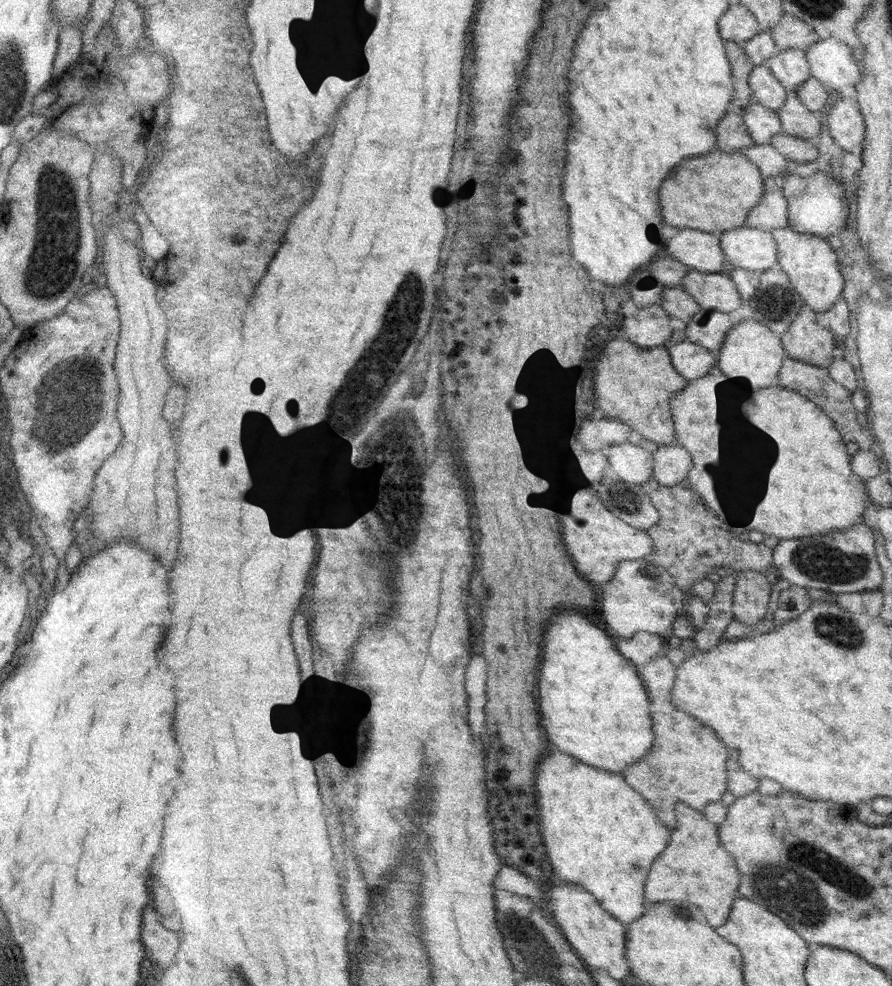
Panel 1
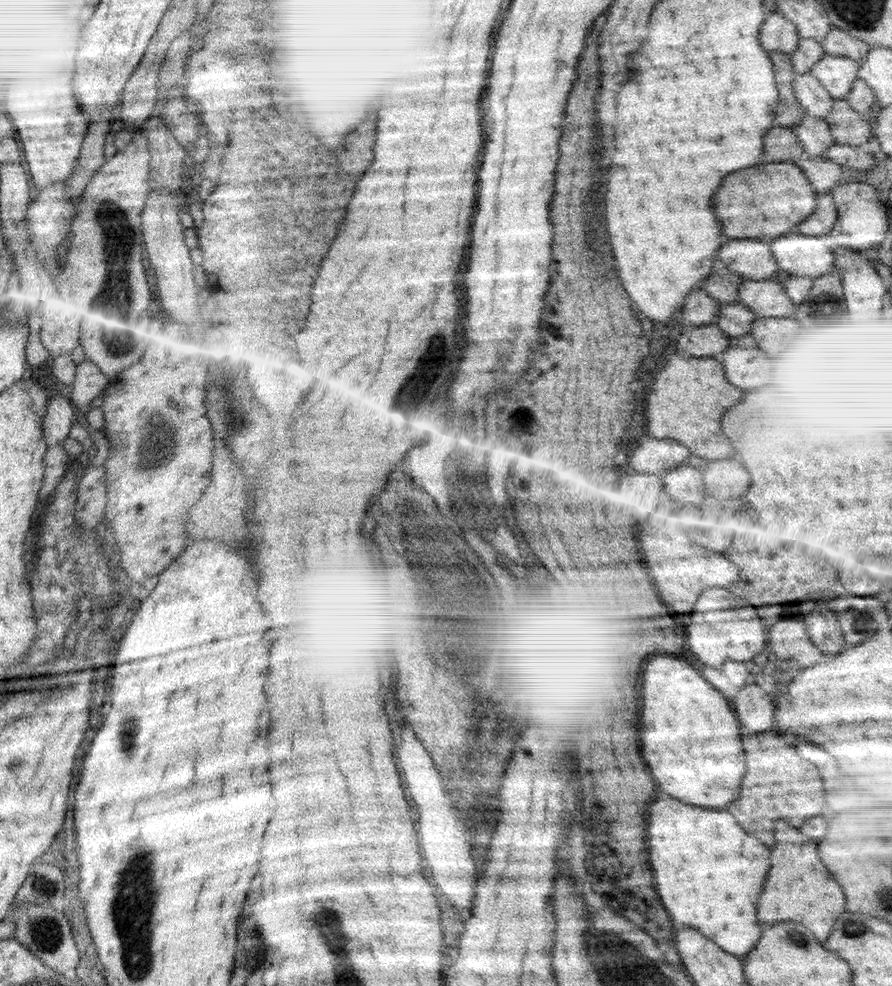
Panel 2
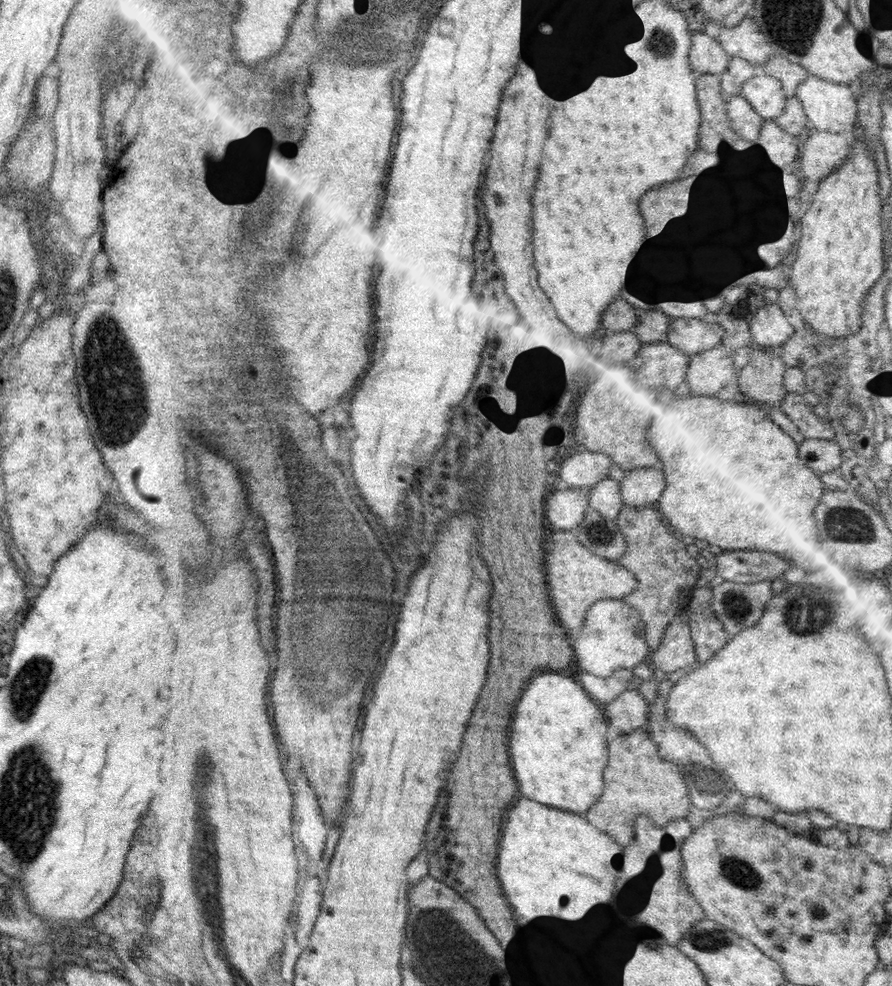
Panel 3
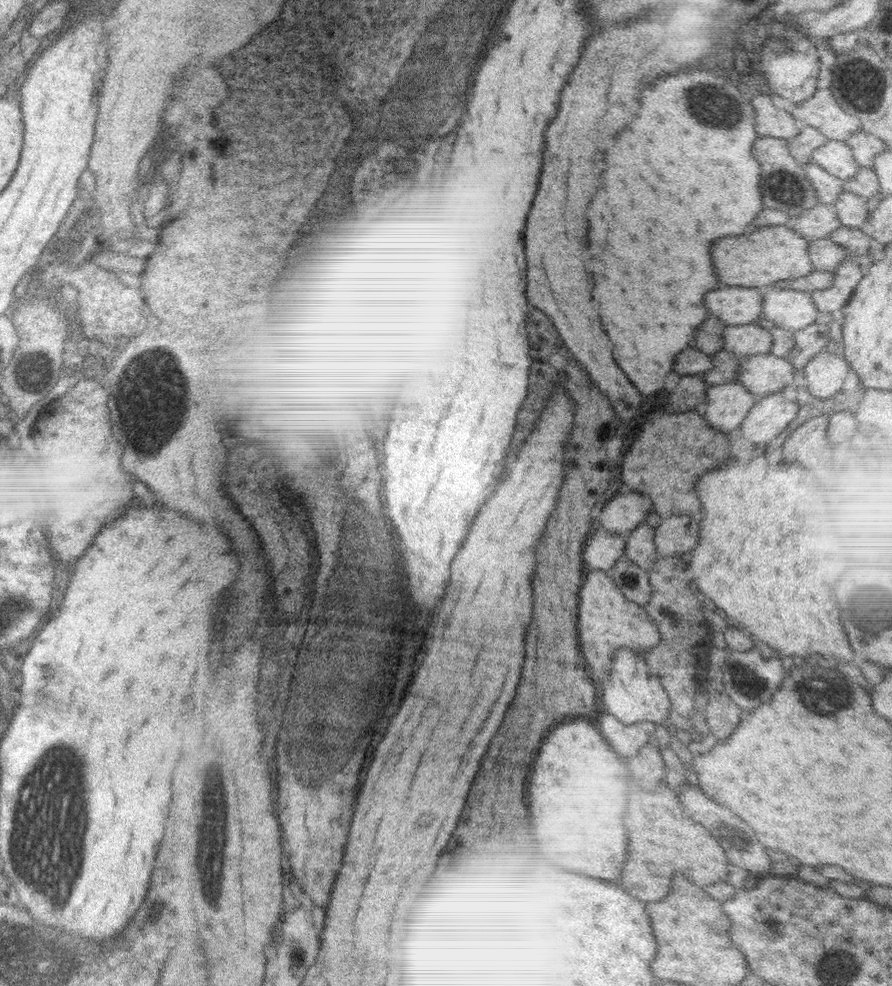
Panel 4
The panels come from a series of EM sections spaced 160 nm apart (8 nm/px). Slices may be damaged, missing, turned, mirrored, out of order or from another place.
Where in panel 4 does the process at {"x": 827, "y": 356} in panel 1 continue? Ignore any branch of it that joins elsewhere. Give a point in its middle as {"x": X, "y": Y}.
{"x": 808, "y": 442}

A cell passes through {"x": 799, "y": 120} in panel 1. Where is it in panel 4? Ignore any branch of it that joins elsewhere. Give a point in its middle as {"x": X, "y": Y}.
{"x": 852, "y": 209}

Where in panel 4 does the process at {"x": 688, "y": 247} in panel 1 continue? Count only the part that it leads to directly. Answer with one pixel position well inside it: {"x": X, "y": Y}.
{"x": 738, "y": 305}

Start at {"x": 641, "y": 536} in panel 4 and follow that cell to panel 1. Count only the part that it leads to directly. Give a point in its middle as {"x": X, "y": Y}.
{"x": 631, "y": 464}

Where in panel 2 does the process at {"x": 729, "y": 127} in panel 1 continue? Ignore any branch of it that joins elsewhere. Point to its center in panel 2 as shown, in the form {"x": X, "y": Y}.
{"x": 782, "y": 145}

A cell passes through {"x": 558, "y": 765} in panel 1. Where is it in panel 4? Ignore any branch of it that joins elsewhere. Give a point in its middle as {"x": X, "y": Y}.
{"x": 589, "y": 935}

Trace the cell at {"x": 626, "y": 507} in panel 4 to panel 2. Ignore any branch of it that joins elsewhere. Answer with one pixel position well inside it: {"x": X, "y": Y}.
{"x": 655, "y": 455}

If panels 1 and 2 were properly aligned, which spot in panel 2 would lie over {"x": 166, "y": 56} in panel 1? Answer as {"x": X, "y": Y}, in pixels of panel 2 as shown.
{"x": 203, "y": 99}

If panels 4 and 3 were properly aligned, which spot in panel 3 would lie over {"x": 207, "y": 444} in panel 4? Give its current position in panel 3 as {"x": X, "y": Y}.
{"x": 170, "y": 431}

